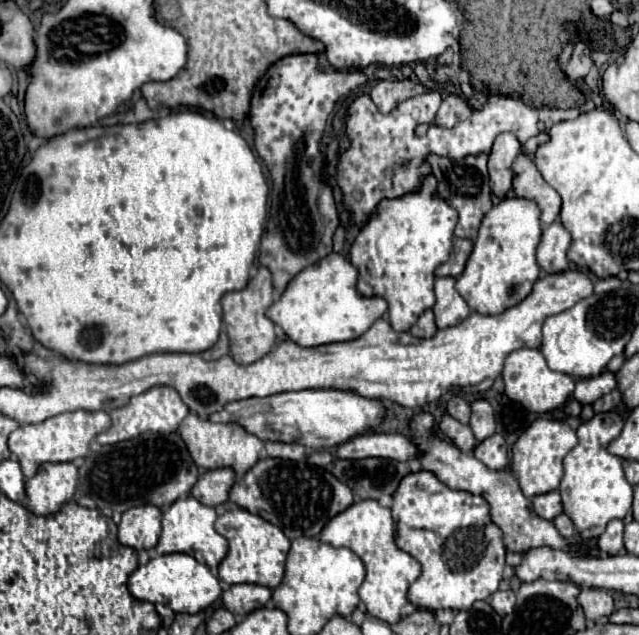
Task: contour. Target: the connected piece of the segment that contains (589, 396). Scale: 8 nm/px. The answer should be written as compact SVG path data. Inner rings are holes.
M610 371L598 375L598 377L590 377L590 379L578 379L576 389L574 389L574 399L578 399L582 405L590 405L598 397L610 393L614 387L616 387L616 381L612 383Z

